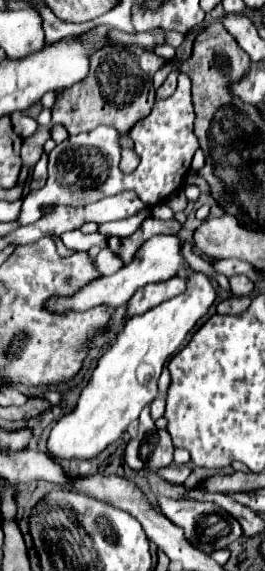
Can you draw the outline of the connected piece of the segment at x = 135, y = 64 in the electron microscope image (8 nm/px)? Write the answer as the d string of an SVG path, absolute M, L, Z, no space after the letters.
M108 44L96 52L90 54L90 70L84 80L78 84L58 90L56 102L52 106L52 122L46 128L38 128L30 138L22 142L22 162L32 168L40 156L42 146L46 140L50 140L50 130L56 124L62 124L68 134L80 134L90 132L96 126L112 126L120 134L121 161L120 169L124 173L130 173L138 166L140 159L134 152L134 142L128 138L128 132L134 128L136 122L146 118L150 114L154 104L154 88L152 78L154 74L166 64L164 58L158 58L156 54L140 48L140 46L124 46L124 44Z

